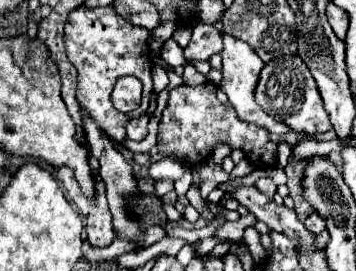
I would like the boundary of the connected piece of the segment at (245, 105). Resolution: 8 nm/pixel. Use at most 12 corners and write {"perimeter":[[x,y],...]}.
{"perimeter":[[223,35],[223,81],[237,117],[289,133],[255,101],[265,63],[247,43]]}

